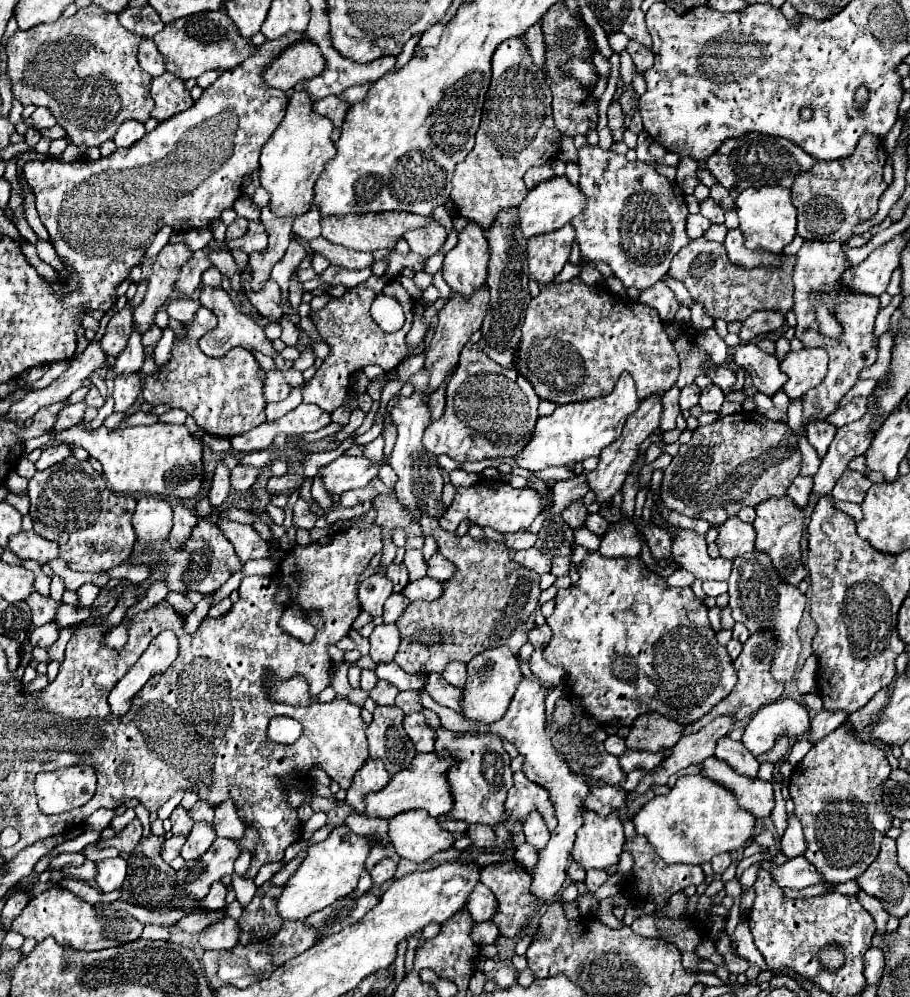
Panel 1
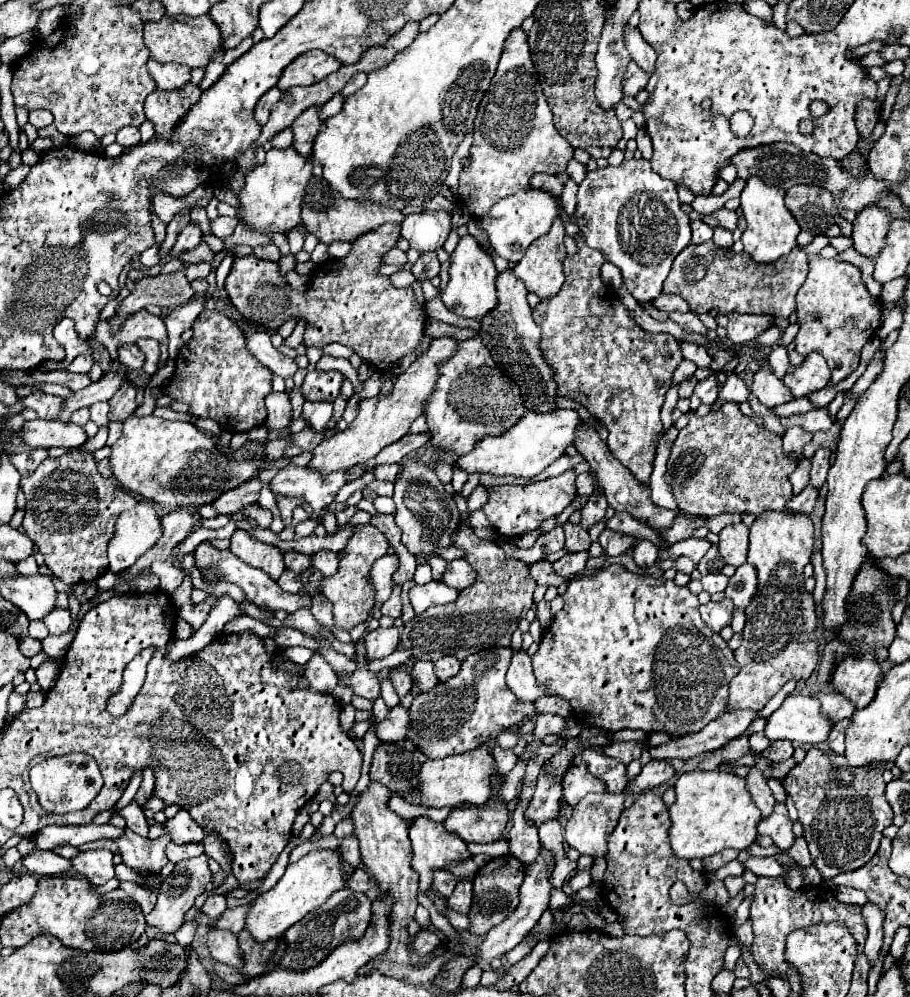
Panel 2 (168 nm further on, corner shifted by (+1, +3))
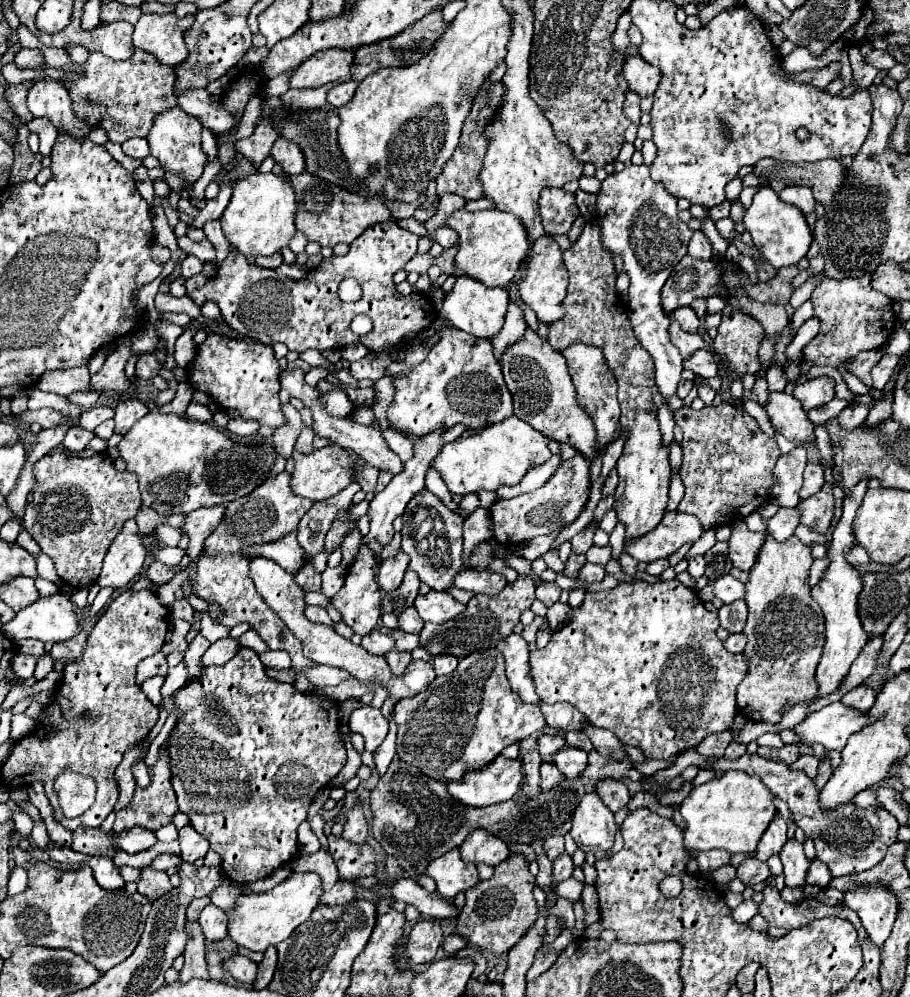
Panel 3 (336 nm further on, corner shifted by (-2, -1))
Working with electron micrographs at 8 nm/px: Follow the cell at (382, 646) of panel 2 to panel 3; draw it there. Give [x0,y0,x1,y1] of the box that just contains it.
[361,629,395,655]

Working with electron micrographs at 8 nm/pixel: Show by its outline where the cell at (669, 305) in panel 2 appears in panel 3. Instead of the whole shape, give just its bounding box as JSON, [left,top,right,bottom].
[671,307,701,333]

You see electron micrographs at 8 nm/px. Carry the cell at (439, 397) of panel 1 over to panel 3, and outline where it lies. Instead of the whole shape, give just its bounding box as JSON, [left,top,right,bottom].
[297,481,359,555]

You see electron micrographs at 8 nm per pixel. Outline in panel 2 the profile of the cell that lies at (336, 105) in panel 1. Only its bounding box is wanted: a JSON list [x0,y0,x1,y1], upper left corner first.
[292,107,322,155]

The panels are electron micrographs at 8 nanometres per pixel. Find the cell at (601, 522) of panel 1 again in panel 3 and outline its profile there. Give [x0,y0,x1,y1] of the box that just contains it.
[623,511,701,563]

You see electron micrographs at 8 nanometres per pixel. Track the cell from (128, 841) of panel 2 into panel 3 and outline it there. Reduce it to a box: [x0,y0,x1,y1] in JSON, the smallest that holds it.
[137,869,173,901]

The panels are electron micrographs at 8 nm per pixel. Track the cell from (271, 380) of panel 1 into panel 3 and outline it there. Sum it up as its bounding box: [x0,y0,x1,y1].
[273,403,303,459]

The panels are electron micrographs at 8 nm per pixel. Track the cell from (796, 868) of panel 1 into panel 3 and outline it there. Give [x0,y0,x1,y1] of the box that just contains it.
[737,857,769,887]

